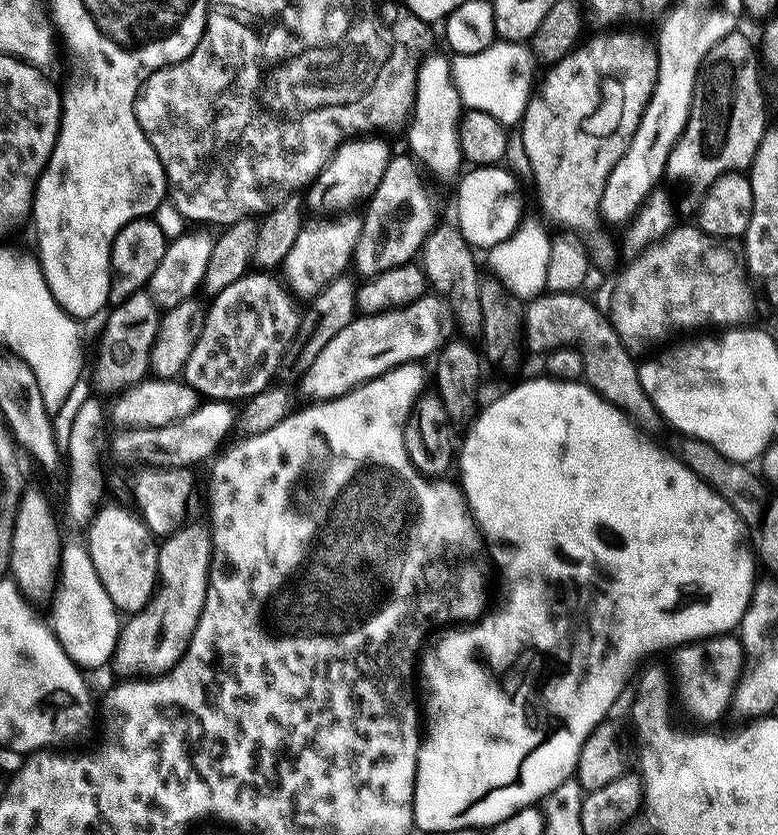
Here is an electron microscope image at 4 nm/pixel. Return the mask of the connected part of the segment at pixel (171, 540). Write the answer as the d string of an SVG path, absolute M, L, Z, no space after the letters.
M187 523L179 531L165 535L159 545L158 583L151 602L142 611L129 615L123 621L120 637L110 661L110 668L120 678L155 678L169 672L182 658L187 650L190 638L198 626L198 618L202 614L202 606L206 602L208 589L208 567L212 561L212 538L207 527L200 524Z

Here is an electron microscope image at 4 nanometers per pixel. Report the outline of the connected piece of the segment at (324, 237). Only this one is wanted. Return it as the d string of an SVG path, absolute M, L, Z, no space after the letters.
M342 214L337 218L330 218L323 222L316 222L313 228L304 226L290 246L282 263L283 283L293 297L301 296L305 302L311 301L330 283L339 280L349 271L352 264L352 253L356 250L356 243L362 234L362 219L359 215Z

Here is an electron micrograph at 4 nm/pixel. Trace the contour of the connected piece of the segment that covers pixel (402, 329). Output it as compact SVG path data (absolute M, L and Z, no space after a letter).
M425 294L418 297L414 302L410 302L404 308L398 308L391 312L378 312L374 316L366 316L363 314L357 315L351 322L350 326L346 326L346 330L341 330L338 334L334 334L334 338L330 338L330 342L326 342L326 347L322 350L322 354L318 354L318 358L314 358L314 366L310 366L310 370L306 370L303 376L299 377L298 384L300 384L300 392L305 396L305 401L319 402L321 400L333 400L342 394L346 394L350 390L354 390L359 384L365 384L367 380L373 380L383 374L389 372L391 368L397 368L400 364L410 364L413 362L427 361L427 356L431 357L445 343L446 335L444 331L449 327L453 327L454 321L441 297L436 294Z

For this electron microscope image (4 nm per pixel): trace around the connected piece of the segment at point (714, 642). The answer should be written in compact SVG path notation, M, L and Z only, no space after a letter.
M725 634L683 645L675 656L676 692L685 710L701 720L701 725L712 726L723 712L729 711L736 684L744 673L744 647L735 635Z

